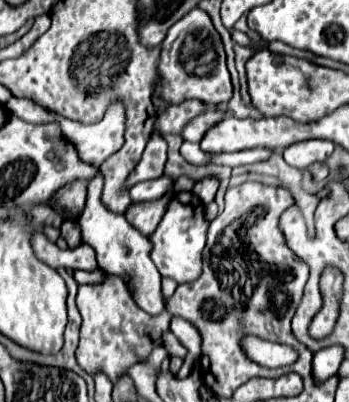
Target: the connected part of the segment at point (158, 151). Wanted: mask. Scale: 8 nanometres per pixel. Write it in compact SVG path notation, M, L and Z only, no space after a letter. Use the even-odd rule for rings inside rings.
M151 136L147 142L147 148L143 152L141 162L127 178L127 186L161 176L165 160L167 160L167 142L163 140L163 136Z

